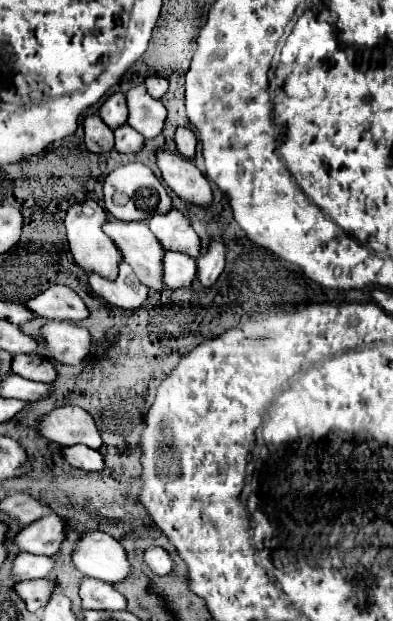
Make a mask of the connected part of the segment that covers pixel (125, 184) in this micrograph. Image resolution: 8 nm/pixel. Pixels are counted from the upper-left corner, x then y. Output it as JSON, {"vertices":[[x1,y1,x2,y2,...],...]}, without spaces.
{"vertices":[[128,163,110,171,104,179,104,201,106,211,120,221,148,221,156,213,170,211,172,201,164,189,164,185,156,179,156,175,144,163]]}

